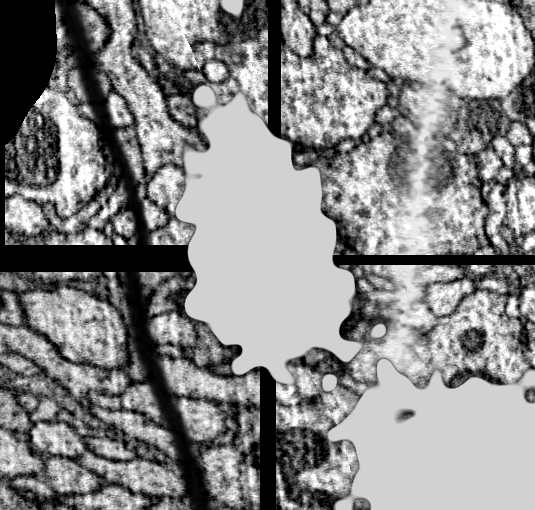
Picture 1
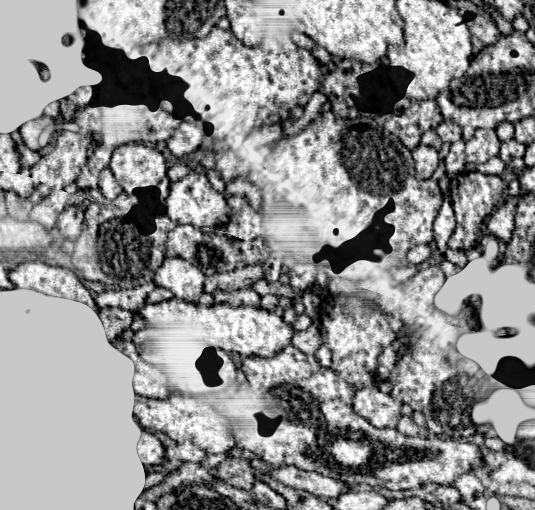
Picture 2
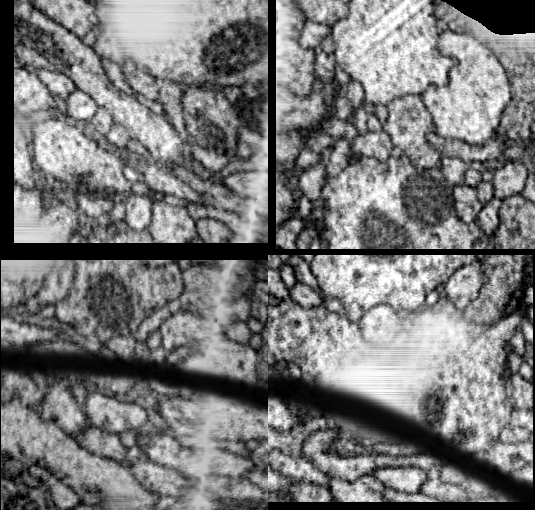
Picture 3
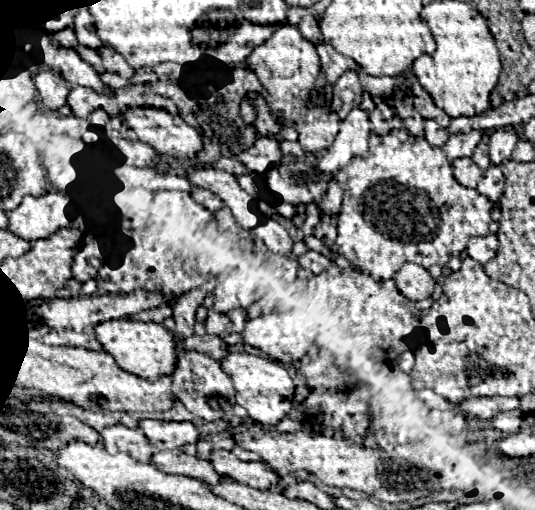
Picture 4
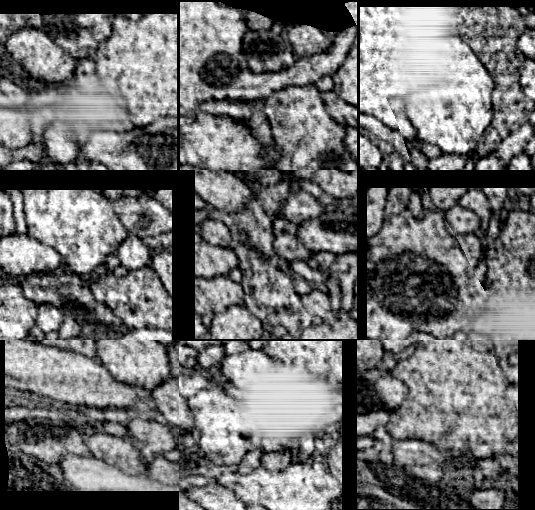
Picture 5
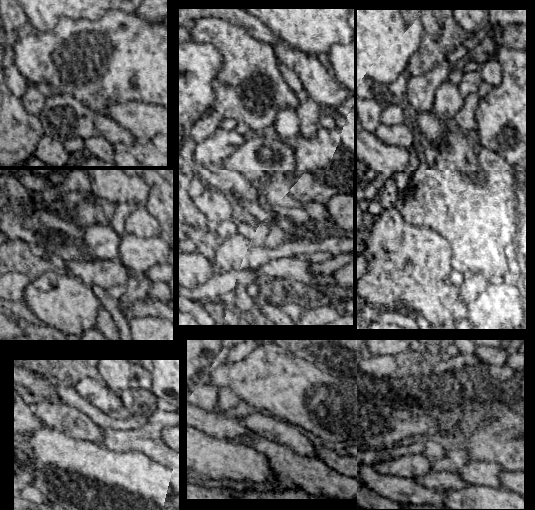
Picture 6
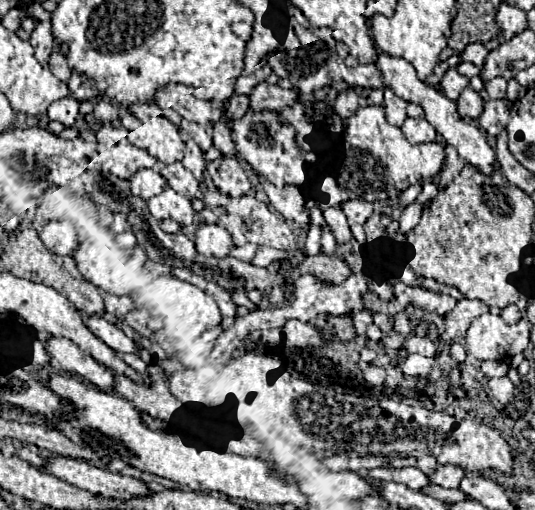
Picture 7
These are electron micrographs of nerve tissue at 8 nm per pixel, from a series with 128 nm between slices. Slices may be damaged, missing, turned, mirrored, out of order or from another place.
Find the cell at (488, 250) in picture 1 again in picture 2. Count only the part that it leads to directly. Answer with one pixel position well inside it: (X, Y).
(419, 254)

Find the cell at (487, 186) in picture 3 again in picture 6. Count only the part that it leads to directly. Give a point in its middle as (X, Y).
(394, 115)

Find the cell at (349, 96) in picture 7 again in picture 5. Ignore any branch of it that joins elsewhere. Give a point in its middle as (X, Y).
(398, 201)

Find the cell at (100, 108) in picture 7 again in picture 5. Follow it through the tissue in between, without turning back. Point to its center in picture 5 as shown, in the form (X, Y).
(215, 232)

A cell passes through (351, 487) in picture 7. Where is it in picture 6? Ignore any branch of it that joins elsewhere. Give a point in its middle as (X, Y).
(349, 466)

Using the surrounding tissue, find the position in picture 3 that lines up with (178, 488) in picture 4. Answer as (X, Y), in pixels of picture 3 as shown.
(121, 474)

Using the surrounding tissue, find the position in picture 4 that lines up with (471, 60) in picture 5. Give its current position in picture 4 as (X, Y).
(472, 25)

